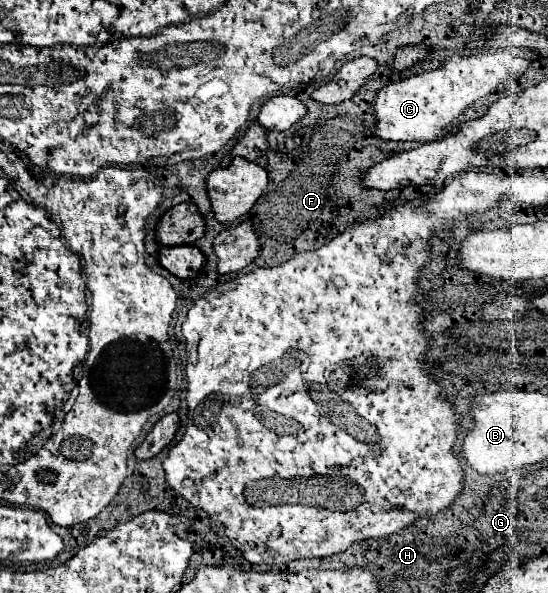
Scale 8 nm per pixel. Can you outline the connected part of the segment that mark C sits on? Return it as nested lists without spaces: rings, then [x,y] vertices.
[[[487,50],[487,52],[473,54],[473,56],[451,56],[437,70],[429,70],[429,72],[415,74],[401,82],[387,84],[377,92],[377,98],[373,102],[373,114],[375,114],[373,136],[377,136],[379,140],[385,140],[385,142],[389,142],[389,140],[391,142],[415,142],[415,140],[429,142],[429,140],[441,138],[451,132],[459,114],[465,108],[469,108],[473,102],[477,102],[485,96],[493,96],[499,82],[503,82],[507,76],[523,74],[527,68],[529,68],[529,62],[519,56],[513,56],[511,50]]]

